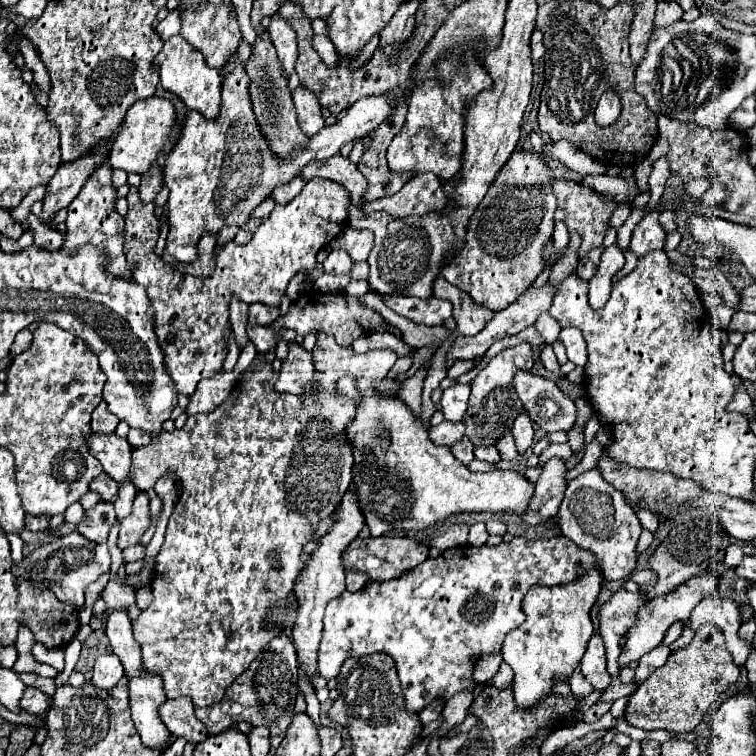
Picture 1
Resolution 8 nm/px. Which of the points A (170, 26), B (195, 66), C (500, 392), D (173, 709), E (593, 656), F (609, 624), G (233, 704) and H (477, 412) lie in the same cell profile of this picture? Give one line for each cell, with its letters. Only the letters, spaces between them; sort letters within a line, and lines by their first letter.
A
B
C H
D
E
F
G

